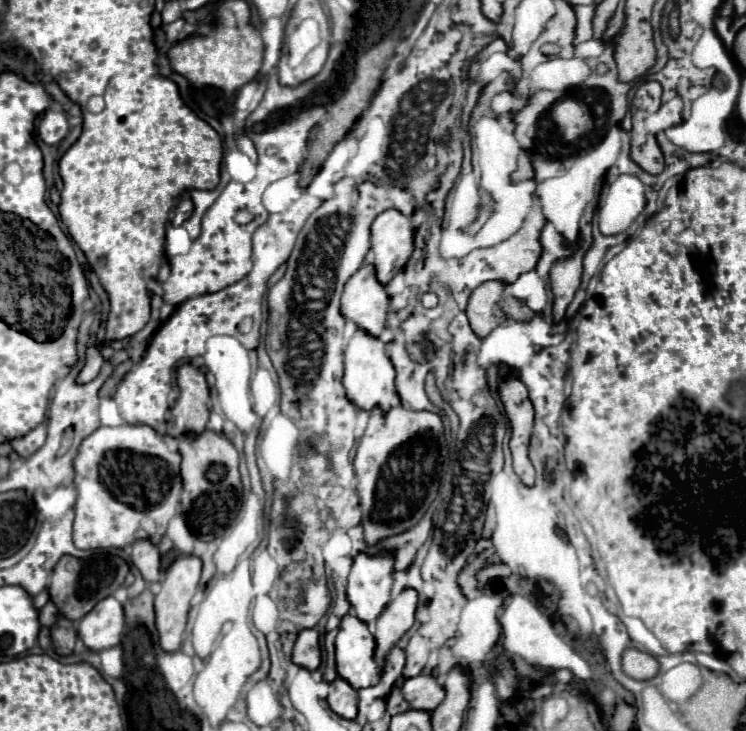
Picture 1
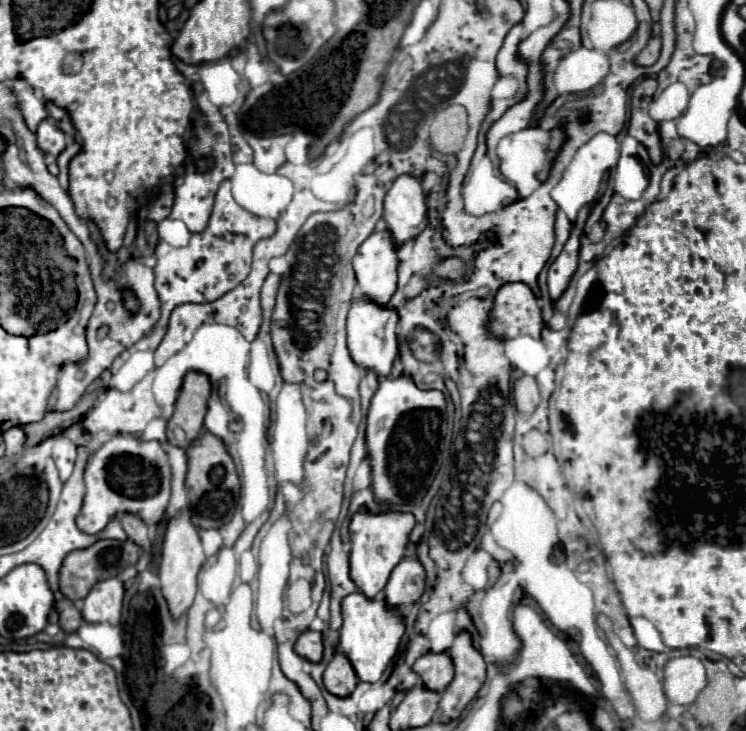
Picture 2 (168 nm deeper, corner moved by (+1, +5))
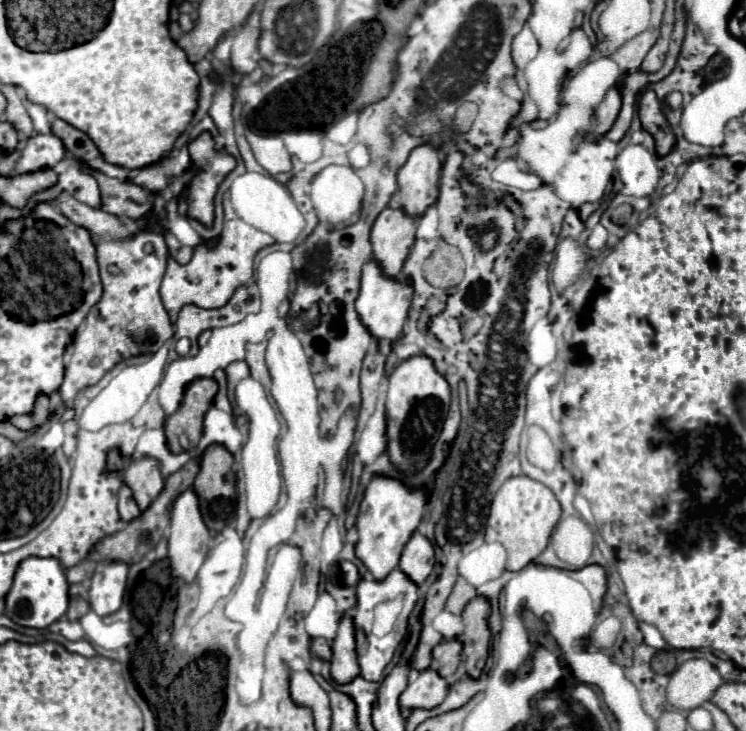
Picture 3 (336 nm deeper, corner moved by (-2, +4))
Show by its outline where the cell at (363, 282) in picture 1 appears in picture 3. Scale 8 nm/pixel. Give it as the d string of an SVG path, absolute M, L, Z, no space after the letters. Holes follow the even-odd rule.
M386 208L376 218L370 232L372 260L388 278L400 274L408 248L414 244L416 224L418 220L406 216L402 208Z

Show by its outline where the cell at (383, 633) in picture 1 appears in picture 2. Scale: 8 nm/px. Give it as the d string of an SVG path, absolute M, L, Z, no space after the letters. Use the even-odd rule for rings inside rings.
M417 555L405 557L393 569L389 583L385 587L385 599L389 605L413 605L423 595L425 587L425 569Z

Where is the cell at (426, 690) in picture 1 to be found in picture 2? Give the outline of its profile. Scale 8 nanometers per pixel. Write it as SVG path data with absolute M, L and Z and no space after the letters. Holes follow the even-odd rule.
M431 651L425 653L423 657L419 657L415 661L413 669L419 673L425 687L429 687L433 691L445 689L453 679L453 661L451 661L447 651L443 651L443 653L431 653Z

